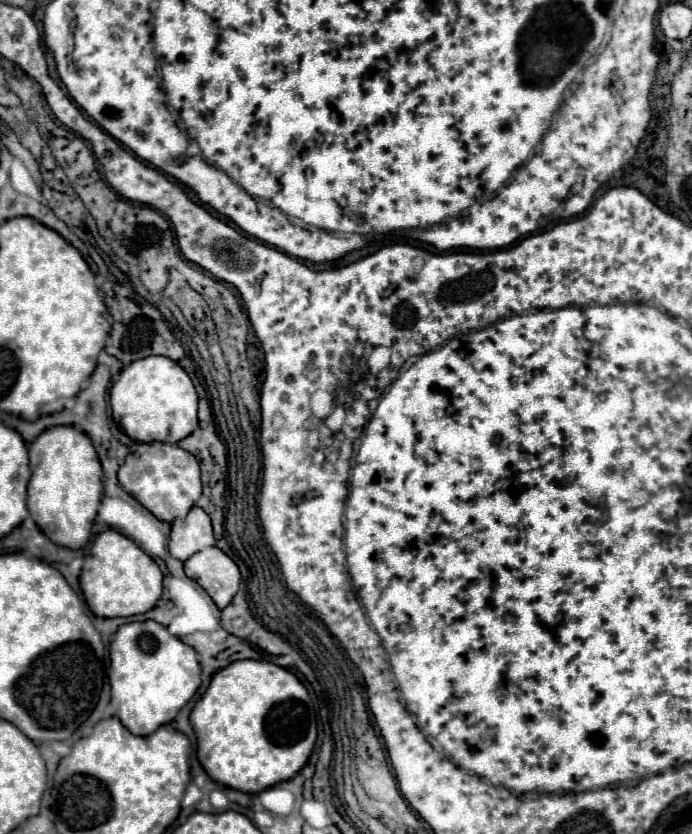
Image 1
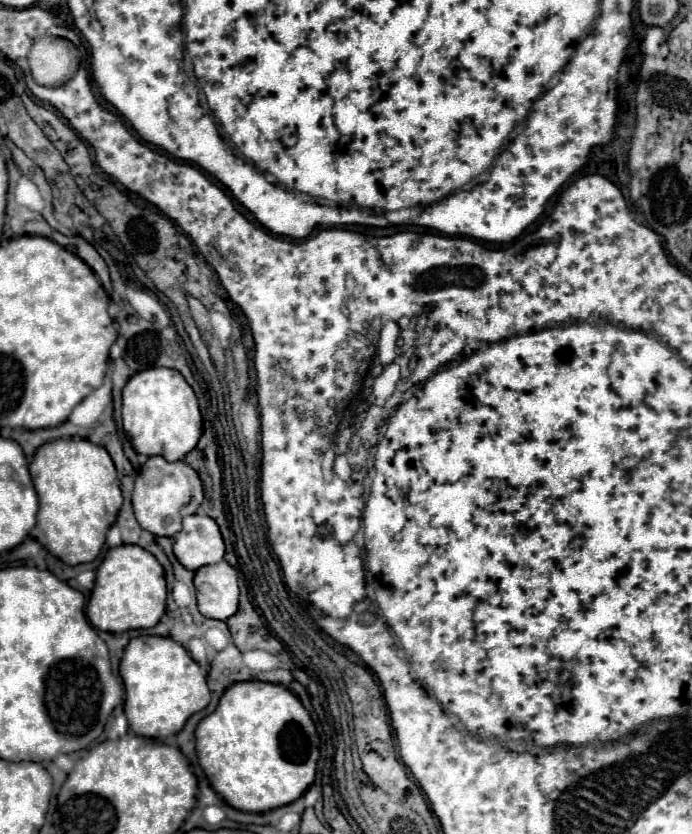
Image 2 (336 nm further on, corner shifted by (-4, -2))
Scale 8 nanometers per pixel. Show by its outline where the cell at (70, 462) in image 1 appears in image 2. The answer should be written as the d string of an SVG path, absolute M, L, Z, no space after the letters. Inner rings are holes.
M59 438L35 452L29 472L39 496L39 512L31 536L69 566L93 562L123 504L117 470L107 450L89 440Z

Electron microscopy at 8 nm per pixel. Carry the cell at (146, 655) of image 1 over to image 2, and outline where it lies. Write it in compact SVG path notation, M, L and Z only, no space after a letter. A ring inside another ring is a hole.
M139 636L129 642L121 658L121 678L125 684L125 716L137 736L165 740L177 734L189 716L211 702L203 668L187 650L163 636Z

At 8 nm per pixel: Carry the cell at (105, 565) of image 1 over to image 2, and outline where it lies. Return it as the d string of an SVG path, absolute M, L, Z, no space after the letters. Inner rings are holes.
M123 544L107 550L97 568L95 588L87 604L89 622L103 632L127 632L139 628L153 628L165 614L167 584L163 568L157 558L135 544Z

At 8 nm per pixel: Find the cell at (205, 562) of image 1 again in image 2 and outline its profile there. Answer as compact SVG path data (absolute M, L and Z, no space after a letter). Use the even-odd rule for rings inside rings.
M225 562L203 566L195 572L199 612L213 620L227 620L237 612L239 586L237 572Z

